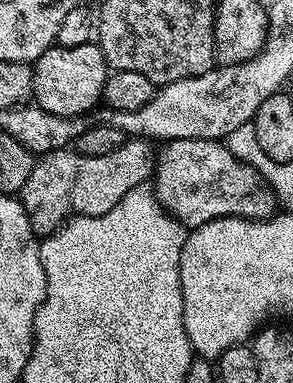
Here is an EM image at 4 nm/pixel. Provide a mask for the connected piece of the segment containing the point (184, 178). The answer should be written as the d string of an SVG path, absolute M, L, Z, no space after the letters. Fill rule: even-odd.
M173 140L169 143L166 143L162 150L158 153L156 162L155 162L155 171L153 173L153 185L155 184L155 194L153 190L153 196L159 199L159 204L164 213L168 217L174 218L176 216L178 223L182 227L190 230L193 228L200 228L205 226L205 222L213 222L217 218L225 218L226 216L236 216L237 218L245 218L246 220L269 220L272 216L276 215L277 212L277 201L273 190L268 186L266 180L259 175L258 172L255 172L251 167L248 166L245 162L238 160L236 156L227 148L226 143L220 142L218 140Z

